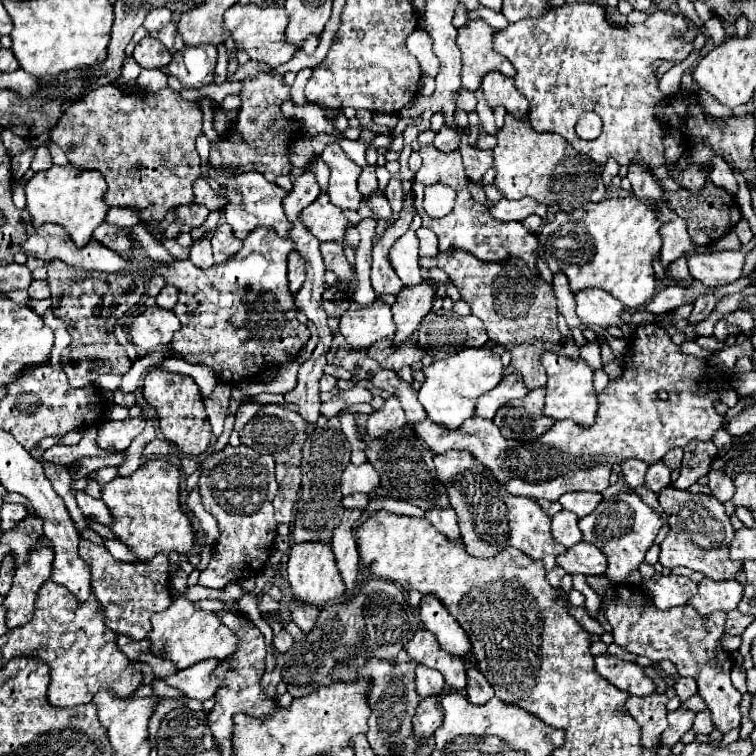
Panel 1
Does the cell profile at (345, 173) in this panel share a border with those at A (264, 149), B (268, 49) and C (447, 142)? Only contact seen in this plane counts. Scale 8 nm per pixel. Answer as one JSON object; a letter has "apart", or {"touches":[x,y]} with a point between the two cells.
{"A":"apart","B":"apart","C":"apart"}

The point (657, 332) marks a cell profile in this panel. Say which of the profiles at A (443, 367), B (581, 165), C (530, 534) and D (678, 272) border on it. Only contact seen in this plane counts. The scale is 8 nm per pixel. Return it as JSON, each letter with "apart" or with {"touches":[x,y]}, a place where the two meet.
{"A":{"touches":[446,426]},"B":"apart","C":{"touches":[489,470]},"D":"apart"}

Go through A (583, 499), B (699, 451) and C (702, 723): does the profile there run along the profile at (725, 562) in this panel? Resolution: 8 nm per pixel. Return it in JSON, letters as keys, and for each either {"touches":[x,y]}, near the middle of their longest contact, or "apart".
{"A":"apart","B":{"touches":[679,487]},"C":"apart"}

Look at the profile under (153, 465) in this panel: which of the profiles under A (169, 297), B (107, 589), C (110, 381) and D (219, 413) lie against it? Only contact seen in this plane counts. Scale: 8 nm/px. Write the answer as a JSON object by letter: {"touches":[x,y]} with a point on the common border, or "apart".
{"A":"apart","B":{"touches":[154,556]},"C":"apart","D":"apart"}

